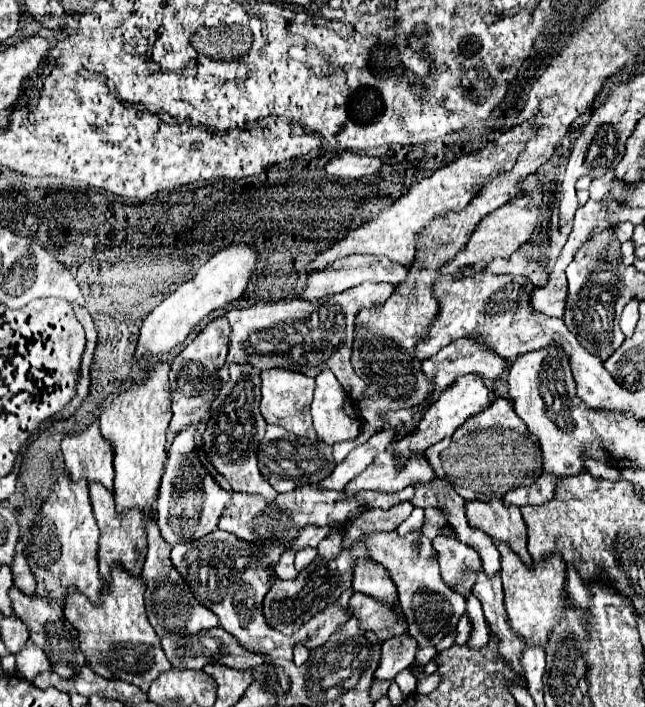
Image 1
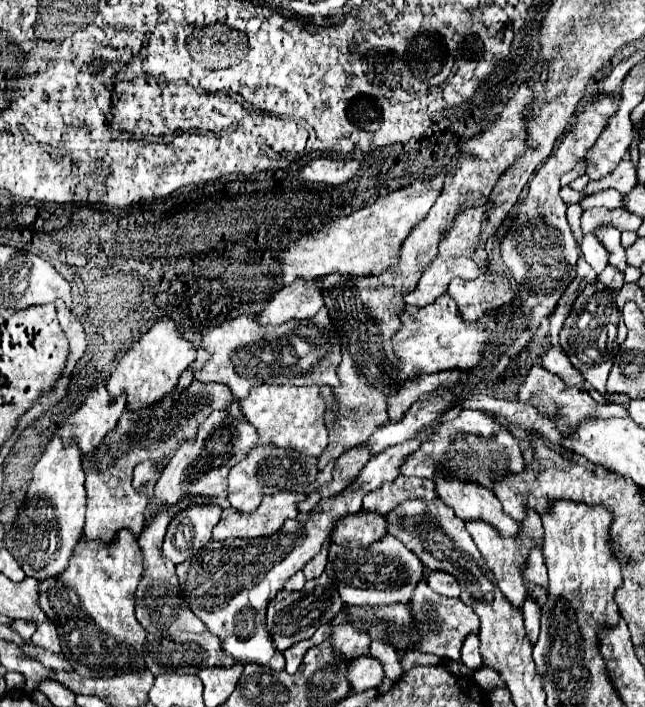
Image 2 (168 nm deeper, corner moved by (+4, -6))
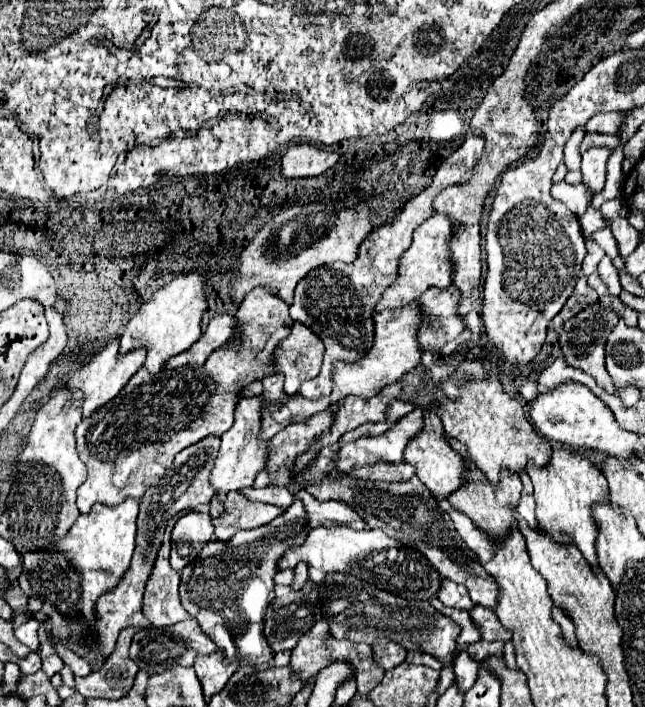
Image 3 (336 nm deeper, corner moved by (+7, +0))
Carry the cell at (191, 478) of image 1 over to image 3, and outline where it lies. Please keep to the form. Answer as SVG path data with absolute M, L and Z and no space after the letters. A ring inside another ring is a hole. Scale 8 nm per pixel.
M190 511L178 519L172 529L172 549L170 549L170 565L176 571L182 571L188 561L192 561L200 549L214 539L214 525L210 513Z

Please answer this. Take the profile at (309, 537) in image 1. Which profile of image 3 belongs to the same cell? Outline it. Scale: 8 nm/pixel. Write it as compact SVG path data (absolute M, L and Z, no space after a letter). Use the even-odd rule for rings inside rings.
M300 499L294 501L288 509L284 509L282 515L278 515L268 525L262 525L252 531L238 531L228 541L210 541L202 547L196 561L188 563L188 567L182 569L182 581L180 581L180 599L184 609L198 619L204 633L218 645L218 649L226 657L240 657L250 663L270 663L274 657L274 651L268 647L268 641L262 633L264 629L264 613L268 609L268 603L274 597L274 575L278 571L278 563L284 557L284 553L292 547L298 547L306 541L306 535L310 531L308 525L308 513L304 509L304 503ZM250 565L250 567L242 567ZM240 569L240 571L238 571ZM242 569L250 569L250 575L242 575Z

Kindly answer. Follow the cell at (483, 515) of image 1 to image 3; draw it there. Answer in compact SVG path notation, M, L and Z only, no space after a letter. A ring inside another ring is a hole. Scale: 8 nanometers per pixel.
M428 413L428 417L424 419L424 429L418 437L414 437L410 441L408 449L404 451L404 461L416 469L418 479L432 493L436 493L438 499L448 499L454 491L458 491L466 483L466 473L468 473L466 459L460 457L460 453L456 449L452 449L448 435L444 431L444 425L436 413Z

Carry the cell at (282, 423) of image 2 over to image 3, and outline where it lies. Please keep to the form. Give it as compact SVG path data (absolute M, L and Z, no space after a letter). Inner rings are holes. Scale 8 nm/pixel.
M268 375L268 377L262 379L262 393L240 399L240 403L236 407L234 425L222 435L220 453L218 453L216 463L214 463L214 469L210 473L210 481L212 481L218 497L224 499L230 491L238 491L238 489L250 487L252 481L254 481L254 477L256 477L256 473L266 465L268 451L270 451L270 441L260 441L260 419L262 419L262 411L270 403L288 401L290 397L300 397L300 391L294 393L294 395L286 395L286 391L282 389L282 381L284 379L280 375Z

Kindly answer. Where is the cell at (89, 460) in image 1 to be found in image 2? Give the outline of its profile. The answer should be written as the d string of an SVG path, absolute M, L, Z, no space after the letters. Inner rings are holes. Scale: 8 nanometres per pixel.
M97 383L83 399L79 409L65 419L61 427L61 435L65 441L73 441L79 445L83 457L91 457L99 447L107 431L117 427L117 421L125 409L125 399L111 399L107 395L105 383Z

